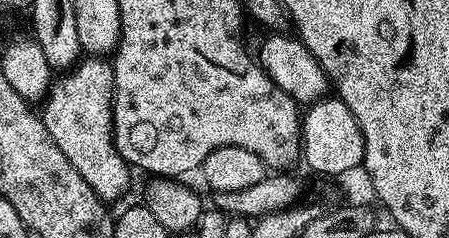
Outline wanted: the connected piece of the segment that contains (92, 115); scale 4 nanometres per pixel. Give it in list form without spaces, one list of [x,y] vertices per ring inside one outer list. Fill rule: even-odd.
[[[88,56],[57,75],[42,104],[42,119],[54,146],[66,154],[70,166],[86,178],[86,186],[105,202],[113,202],[128,188],[130,165],[118,154],[112,137],[113,61]],[[44,108],[44,112],[43,112]]]

